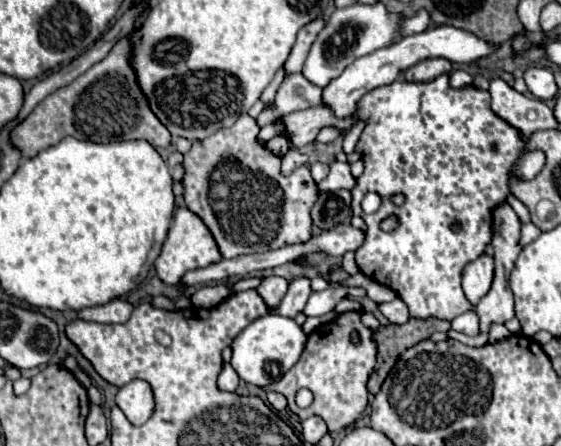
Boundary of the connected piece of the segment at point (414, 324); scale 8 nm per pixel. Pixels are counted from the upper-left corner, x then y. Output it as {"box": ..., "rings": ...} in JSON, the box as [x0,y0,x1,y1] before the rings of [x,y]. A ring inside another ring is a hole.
{"box":[367,318,451,394],"rings":[[[409,318],[407,324],[385,324],[379,326],[377,330],[373,330],[373,340],[377,344],[377,362],[375,368],[369,376],[367,382],[367,390],[369,394],[377,394],[379,386],[383,384],[383,380],[387,378],[391,366],[395,364],[395,358],[399,358],[399,354],[407,348],[413,346],[419,340],[425,340],[427,336],[431,336],[433,332],[447,332],[451,328],[449,320],[441,320],[441,318]]]}

